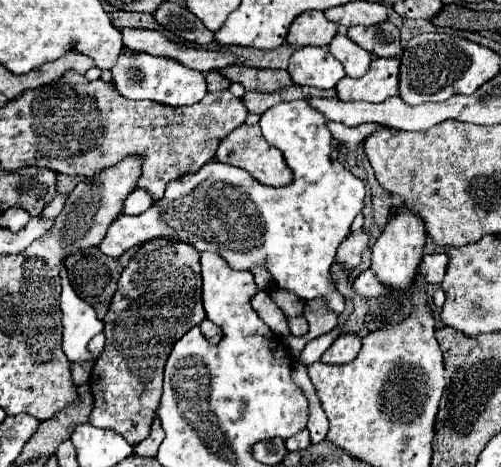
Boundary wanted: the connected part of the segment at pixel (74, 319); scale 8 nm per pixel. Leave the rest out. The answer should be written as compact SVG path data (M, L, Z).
M62 262L60 270L62 293L60 309L62 312L62 351L70 363L86 363L92 359L88 343L94 335L104 329L104 323L96 317L96 311L82 301L68 281L67 270Z

